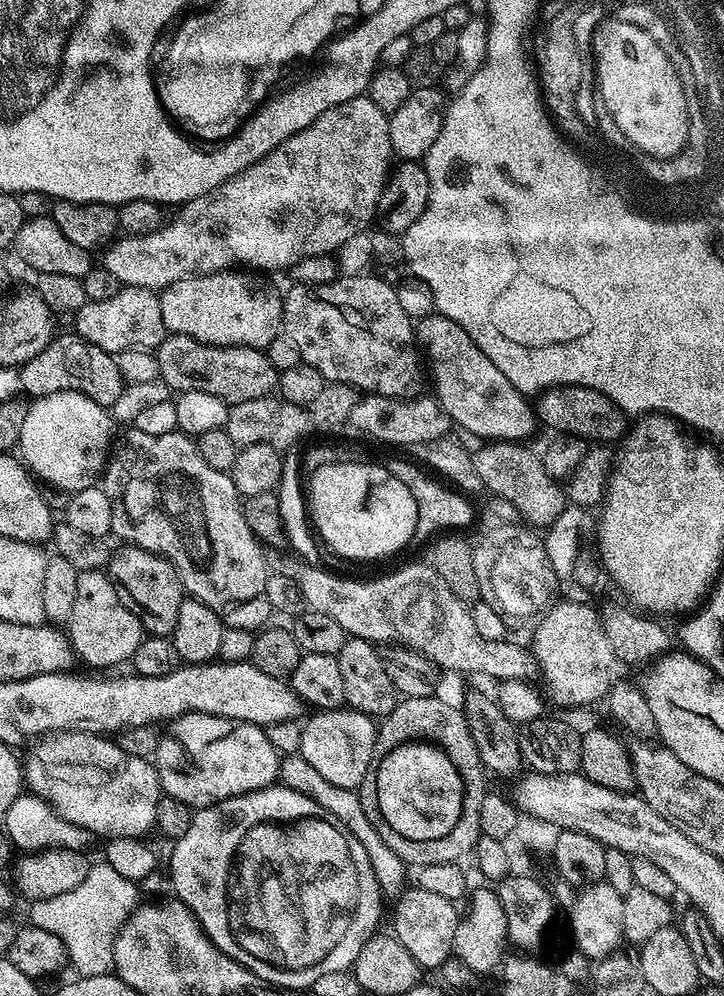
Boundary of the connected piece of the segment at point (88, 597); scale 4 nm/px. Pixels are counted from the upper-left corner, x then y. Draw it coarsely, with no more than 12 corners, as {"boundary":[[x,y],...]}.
{"boundary":[[104,570],[80,572],[66,621],[92,668],[131,661],[143,619]]}

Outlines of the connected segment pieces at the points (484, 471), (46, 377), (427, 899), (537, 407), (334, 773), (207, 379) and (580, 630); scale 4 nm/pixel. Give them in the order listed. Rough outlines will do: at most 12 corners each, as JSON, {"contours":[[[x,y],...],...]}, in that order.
{"contours":[[[520,442],[471,453],[491,495],[544,530],[566,492]],[[57,335],[21,365],[28,398],[74,391],[111,409],[125,386],[115,355]],[[419,886],[395,897],[392,928],[421,969],[453,955],[461,913]],[[545,388],[539,423],[556,434],[611,445],[629,417],[598,390]],[[347,706],[302,724],[299,756],[359,789],[378,756],[377,721]],[[173,332],[155,348],[173,393],[273,395],[267,351]],[[561,599],[530,651],[549,705],[605,699],[618,661],[591,603]]]}

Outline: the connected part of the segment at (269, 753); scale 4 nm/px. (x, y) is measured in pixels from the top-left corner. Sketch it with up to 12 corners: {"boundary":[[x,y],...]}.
{"boundary":[[177,716],[154,757],[195,810],[277,783],[261,725]]}

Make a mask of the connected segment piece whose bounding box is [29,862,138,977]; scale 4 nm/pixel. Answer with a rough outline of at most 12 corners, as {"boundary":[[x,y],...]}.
{"boundary":[[93,863],[78,886],[31,903],[77,977],[113,971],[137,881]]}

